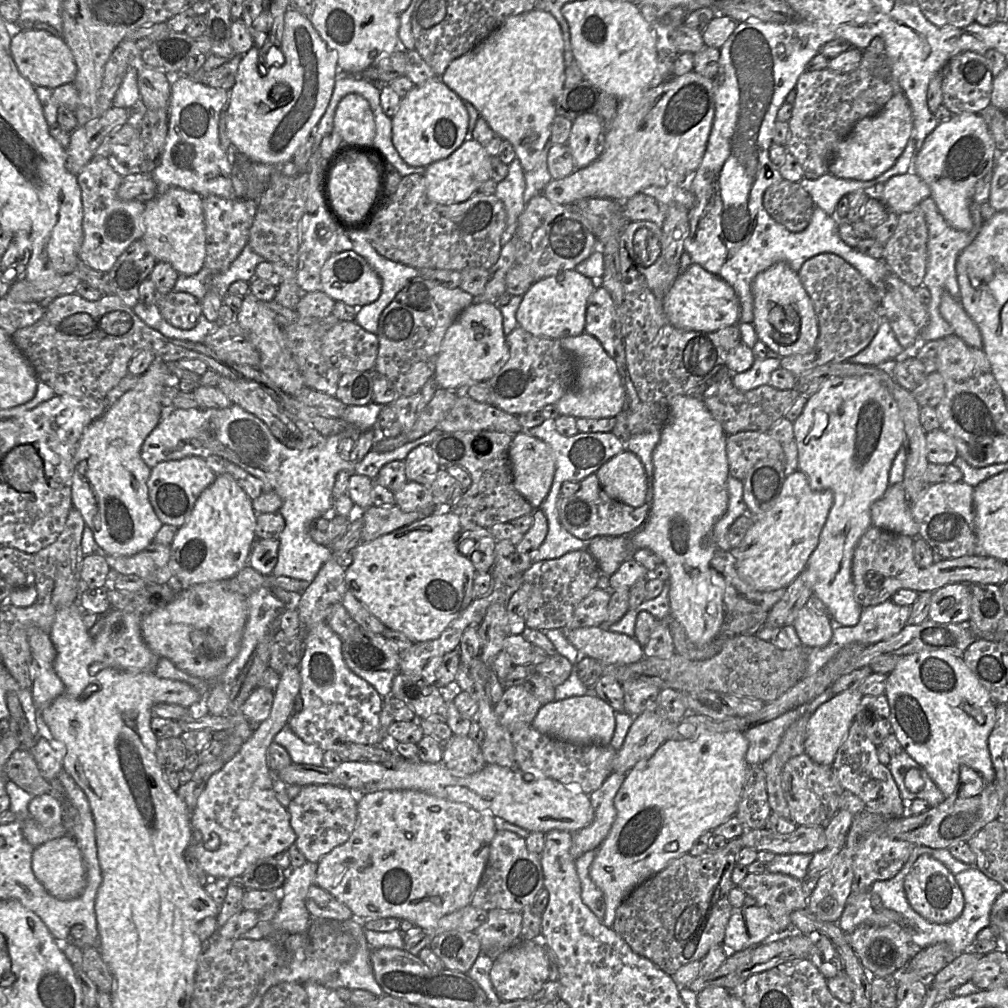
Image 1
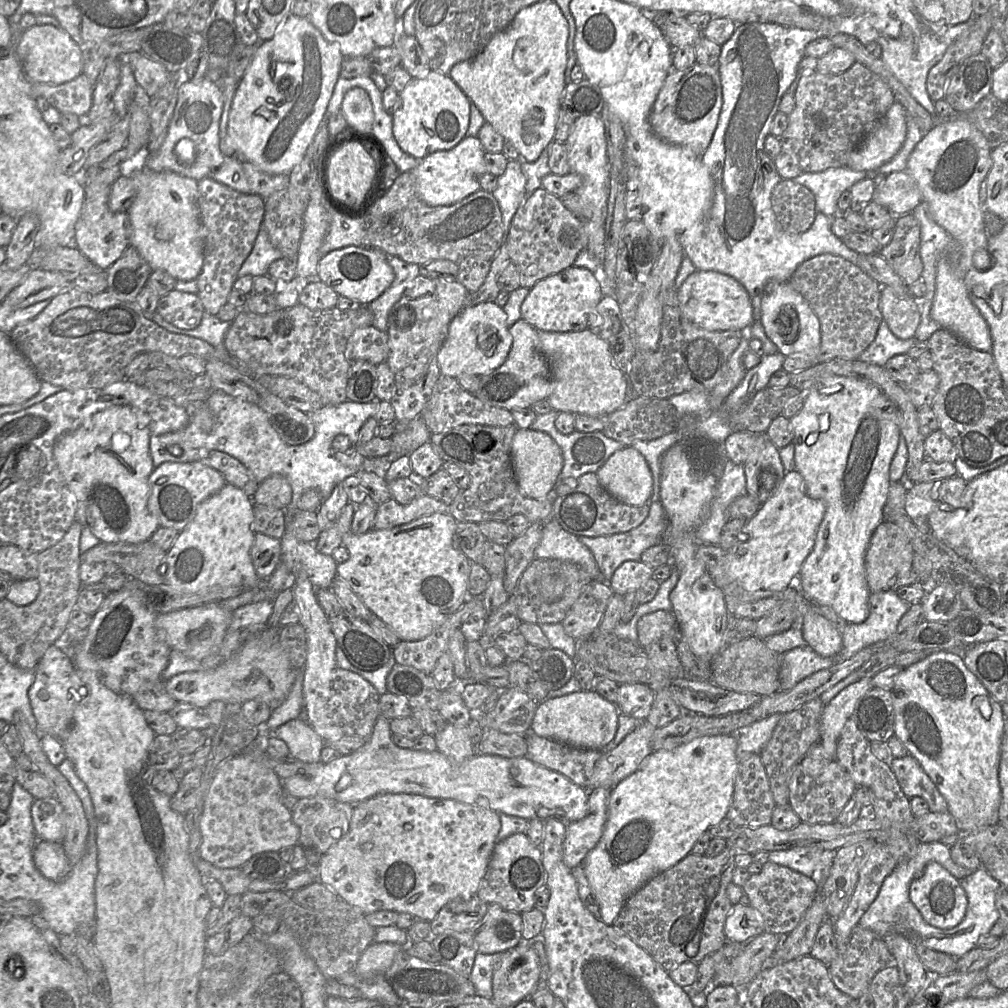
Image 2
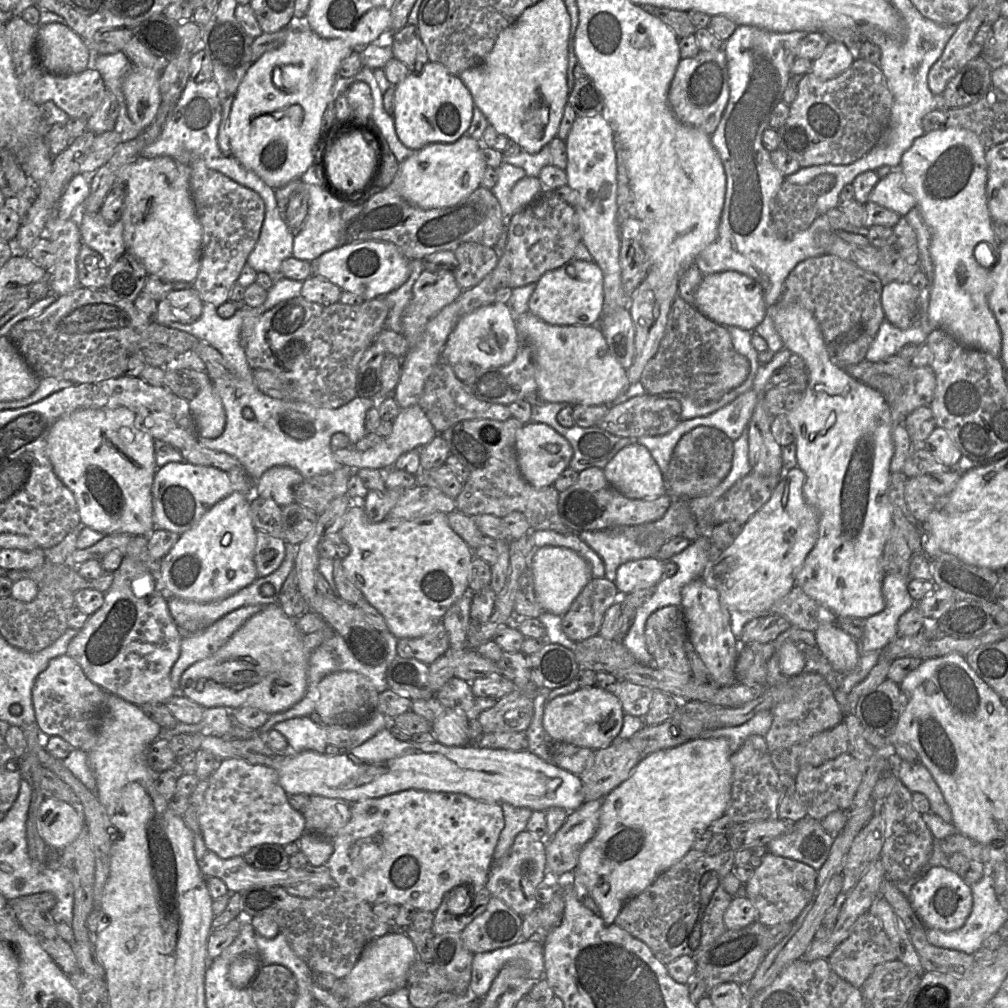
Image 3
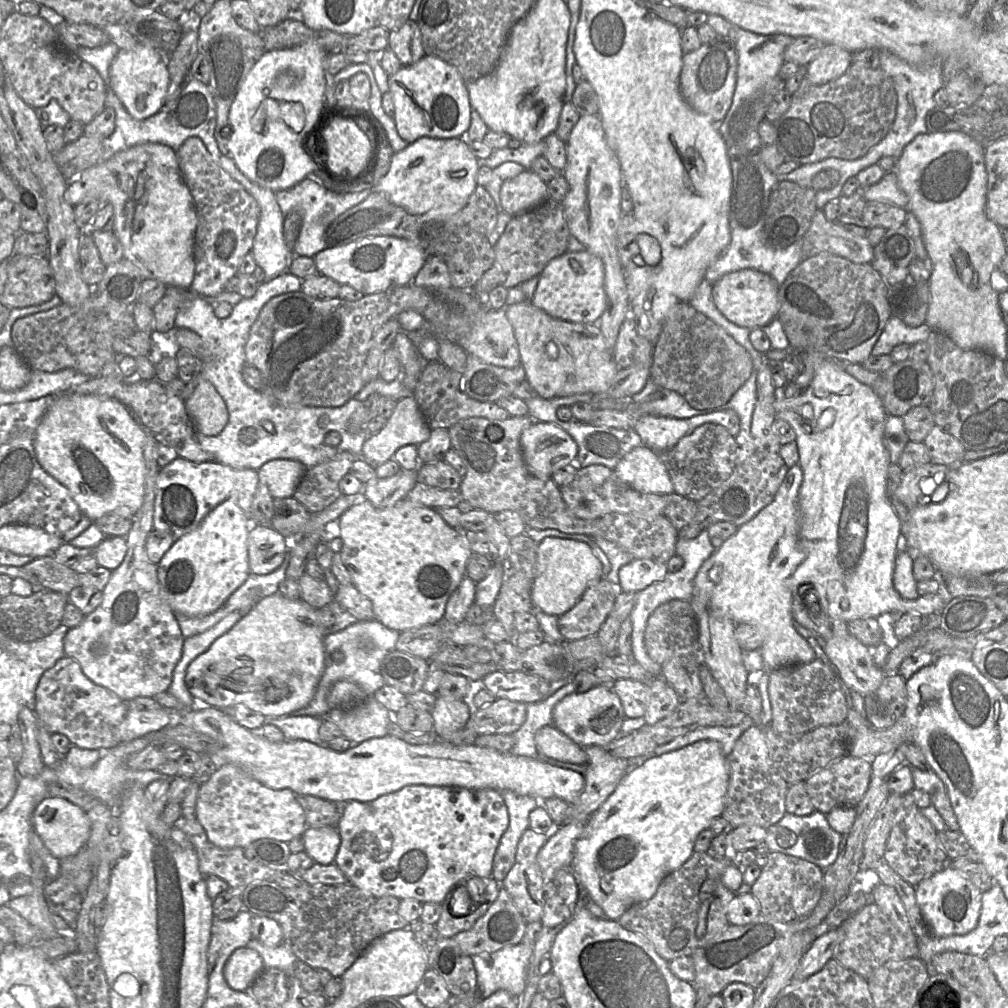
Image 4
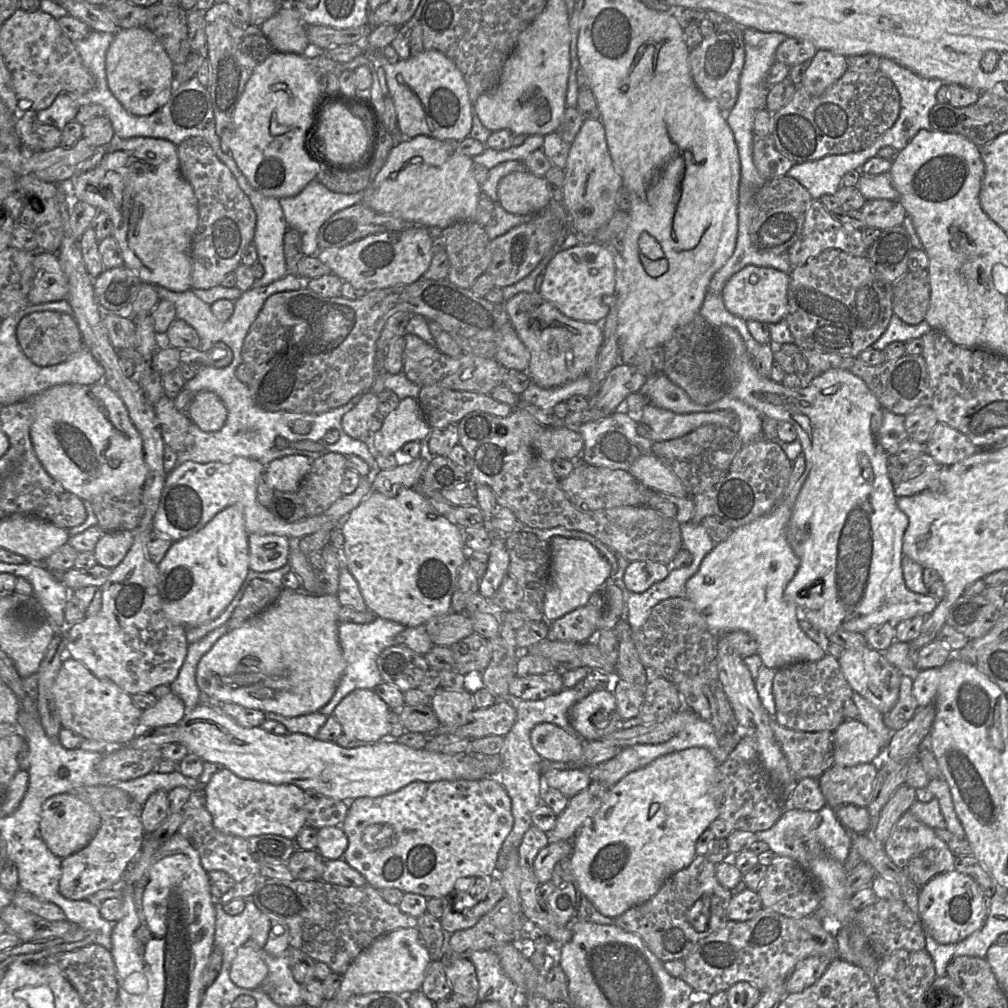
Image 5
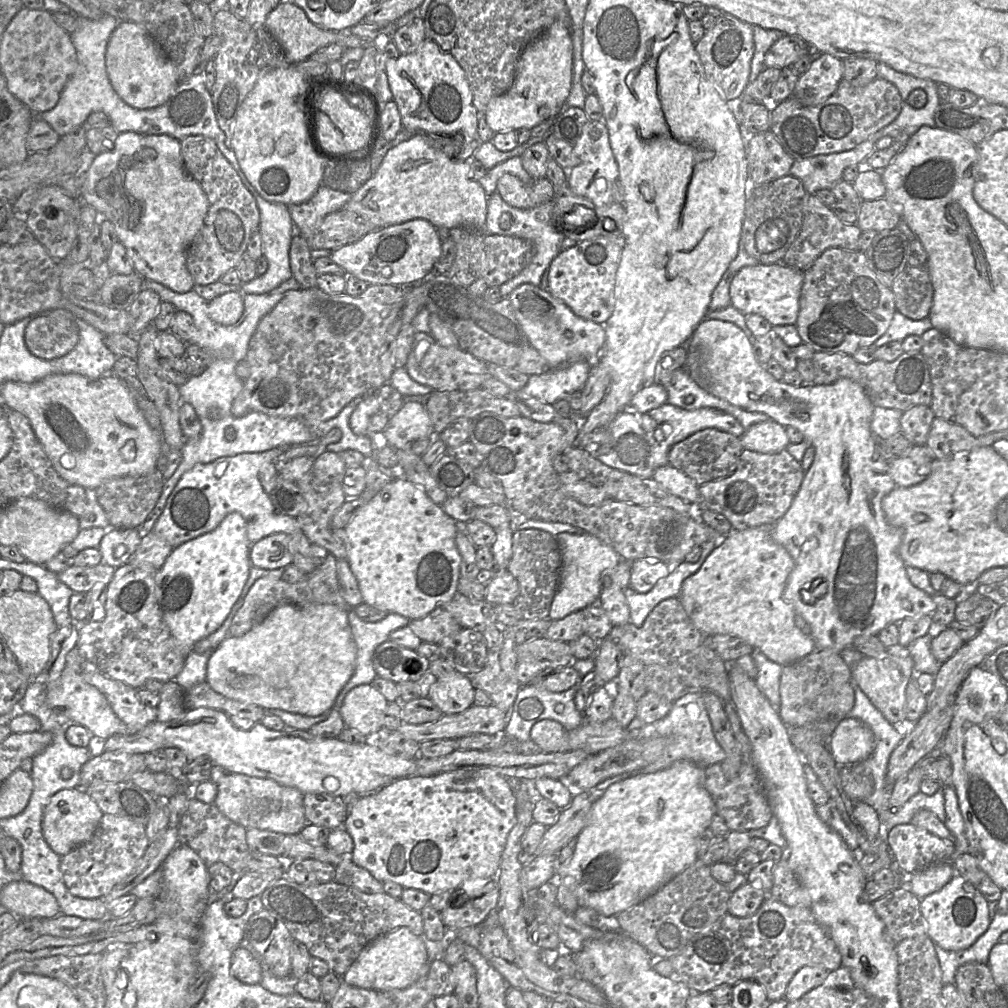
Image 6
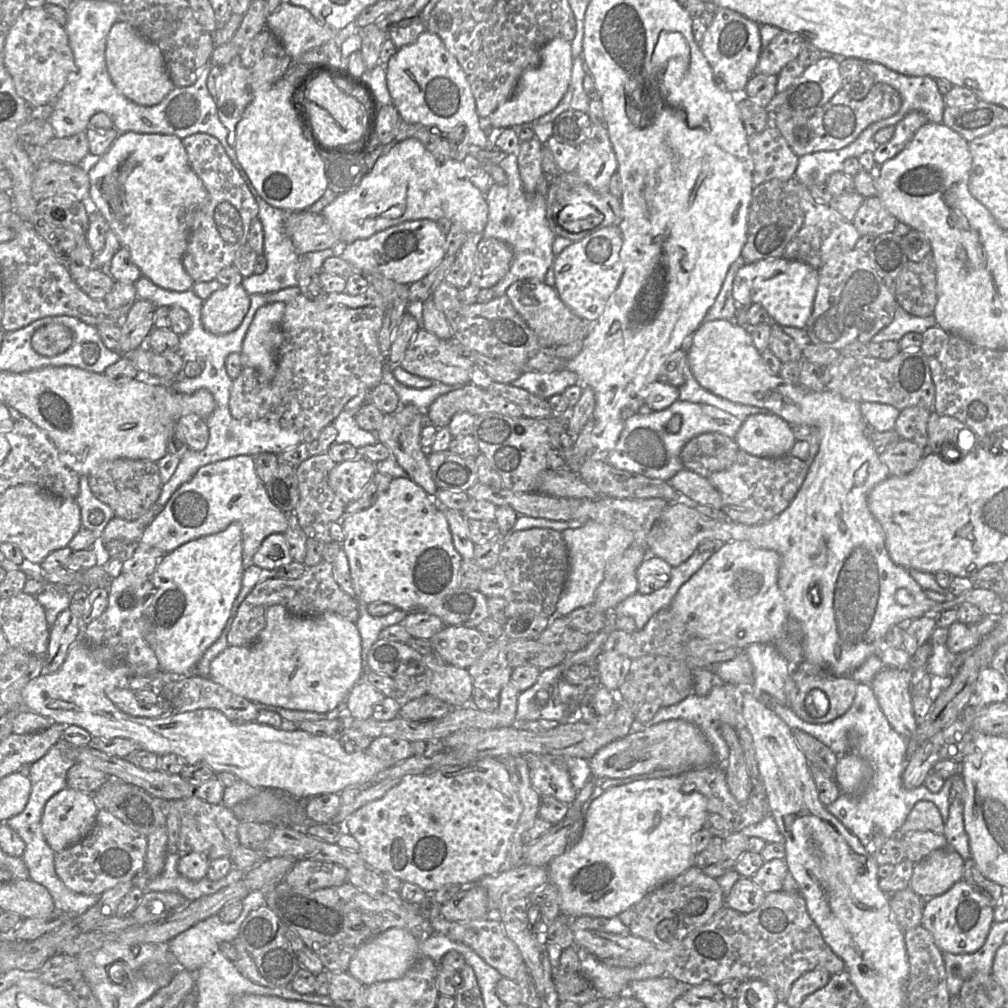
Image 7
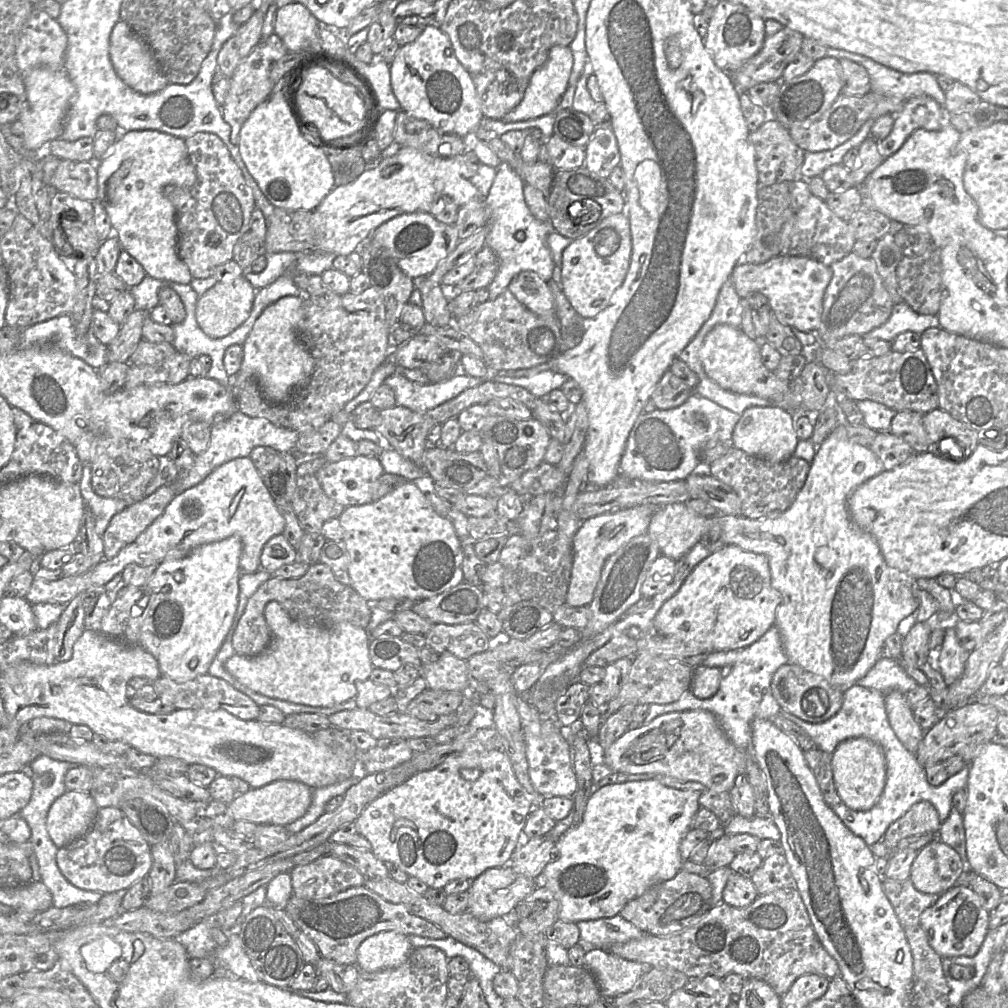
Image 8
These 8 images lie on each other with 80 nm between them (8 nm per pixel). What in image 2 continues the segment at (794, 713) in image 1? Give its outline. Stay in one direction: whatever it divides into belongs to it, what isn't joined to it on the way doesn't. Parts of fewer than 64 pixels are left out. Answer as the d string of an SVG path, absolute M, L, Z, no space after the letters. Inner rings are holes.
M781 713L770 714L748 726L737 729L731 734L738 742L736 754L739 761L751 753L761 753L770 740L781 716Z

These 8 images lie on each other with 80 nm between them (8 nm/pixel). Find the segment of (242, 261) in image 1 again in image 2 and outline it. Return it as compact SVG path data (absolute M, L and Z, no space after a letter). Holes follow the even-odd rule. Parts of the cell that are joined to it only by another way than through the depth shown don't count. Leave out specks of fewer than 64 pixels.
M262 222L253 249L241 266L238 277L267 275L270 264L280 258L282 253L271 244Z

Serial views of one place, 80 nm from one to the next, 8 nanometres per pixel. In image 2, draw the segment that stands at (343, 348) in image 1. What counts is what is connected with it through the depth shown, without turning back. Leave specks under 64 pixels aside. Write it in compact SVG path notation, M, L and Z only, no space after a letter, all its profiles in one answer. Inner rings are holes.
M373 326L356 329L348 339L345 356L352 363L365 360L375 365L386 361L389 353L388 334Z

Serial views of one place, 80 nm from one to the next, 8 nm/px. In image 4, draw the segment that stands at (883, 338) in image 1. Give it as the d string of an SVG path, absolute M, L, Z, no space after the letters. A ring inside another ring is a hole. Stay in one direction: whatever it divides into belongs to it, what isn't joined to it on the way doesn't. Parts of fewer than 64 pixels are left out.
M893 313L875 343L871 355L890 354L895 346L902 343L913 345L917 342L926 342L931 331L932 328L926 323L918 327L909 327Z

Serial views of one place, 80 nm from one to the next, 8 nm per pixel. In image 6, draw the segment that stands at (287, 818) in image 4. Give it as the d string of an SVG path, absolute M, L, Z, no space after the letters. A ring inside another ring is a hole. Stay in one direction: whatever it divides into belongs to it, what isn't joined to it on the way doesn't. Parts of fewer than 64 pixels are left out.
M229 773L217 784L217 795L213 803L226 817L245 828L271 830L289 835L299 834L307 823L304 794L295 787L269 778Z

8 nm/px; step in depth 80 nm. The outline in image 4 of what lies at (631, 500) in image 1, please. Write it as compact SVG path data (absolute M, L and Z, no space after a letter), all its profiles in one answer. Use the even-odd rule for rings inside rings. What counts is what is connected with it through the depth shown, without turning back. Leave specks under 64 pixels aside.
M645 445L627 453L614 472L620 481L641 493L674 493L672 481L658 453Z

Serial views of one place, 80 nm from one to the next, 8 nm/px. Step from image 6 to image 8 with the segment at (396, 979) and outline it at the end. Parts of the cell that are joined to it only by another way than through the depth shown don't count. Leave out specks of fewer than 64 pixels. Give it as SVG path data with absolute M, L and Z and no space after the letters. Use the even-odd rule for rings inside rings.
M381 931L359 945L356 966L365 972L399 966L406 961L412 949L406 935L395 931Z

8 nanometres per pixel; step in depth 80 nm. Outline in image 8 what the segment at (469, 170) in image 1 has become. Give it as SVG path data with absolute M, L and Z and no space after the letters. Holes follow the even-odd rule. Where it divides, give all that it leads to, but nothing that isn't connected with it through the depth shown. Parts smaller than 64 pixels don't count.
M400 147L396 154L379 159L353 182L334 187L313 210L310 224L316 232L316 247L313 251L326 251L336 255L349 255L359 250L368 236L383 223L403 214L417 211L430 212L435 197L449 196L459 207L472 200L484 199L471 181L460 174L461 156L440 159L423 154L412 147Z

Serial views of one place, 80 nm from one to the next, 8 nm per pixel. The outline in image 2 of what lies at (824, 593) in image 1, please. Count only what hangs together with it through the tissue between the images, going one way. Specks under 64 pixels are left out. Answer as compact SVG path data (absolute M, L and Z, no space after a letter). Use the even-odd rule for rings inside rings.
M830 375L828 377L820 378L820 380L818 380L815 385L808 392L806 392L804 406L798 414L790 418L790 423L794 435L792 442L795 445L795 470L799 471L803 477L804 490L806 494L811 498L822 501L826 508L824 517L817 531L814 547L805 559L796 583L799 584L803 594L809 600L812 600L819 605L828 605L832 607L837 612L837 614L848 623L859 624L865 621L870 613L869 598L871 592L868 588L865 575L866 550L878 525L883 521L886 521L884 518L884 507L888 500L888 492L890 486L889 467L891 460L897 450L900 439L900 430L897 423L896 410L892 402L876 385L851 377ZM824 413L829 414L830 421L827 428L824 431L820 431L819 418L820 415Z

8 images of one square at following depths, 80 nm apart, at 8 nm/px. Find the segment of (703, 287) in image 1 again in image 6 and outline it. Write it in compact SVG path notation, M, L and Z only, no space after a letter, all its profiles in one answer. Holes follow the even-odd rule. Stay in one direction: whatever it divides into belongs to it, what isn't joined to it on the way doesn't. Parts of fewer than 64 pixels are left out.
M782 262L743 267L730 284L731 305L744 315L764 317L772 326L795 324L799 314L803 272Z

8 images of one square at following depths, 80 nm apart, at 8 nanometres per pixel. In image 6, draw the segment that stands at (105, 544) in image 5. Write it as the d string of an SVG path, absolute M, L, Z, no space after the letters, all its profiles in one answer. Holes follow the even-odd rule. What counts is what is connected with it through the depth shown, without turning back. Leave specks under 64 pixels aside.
M109 528L98 546L101 562L113 567L122 566L135 552L141 536L142 531L139 528Z

